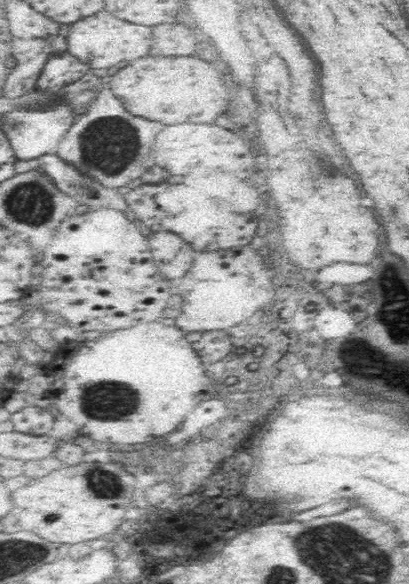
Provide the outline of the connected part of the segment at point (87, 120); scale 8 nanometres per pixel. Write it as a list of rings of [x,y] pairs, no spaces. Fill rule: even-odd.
[[[99,89],[94,97],[93,101],[89,101],[85,113],[77,117],[69,139],[58,143],[56,154],[106,188],[117,190],[123,185],[129,187],[131,183],[137,183],[137,179],[155,163],[151,143],[161,127],[155,121],[131,115],[111,93],[111,89]]]

